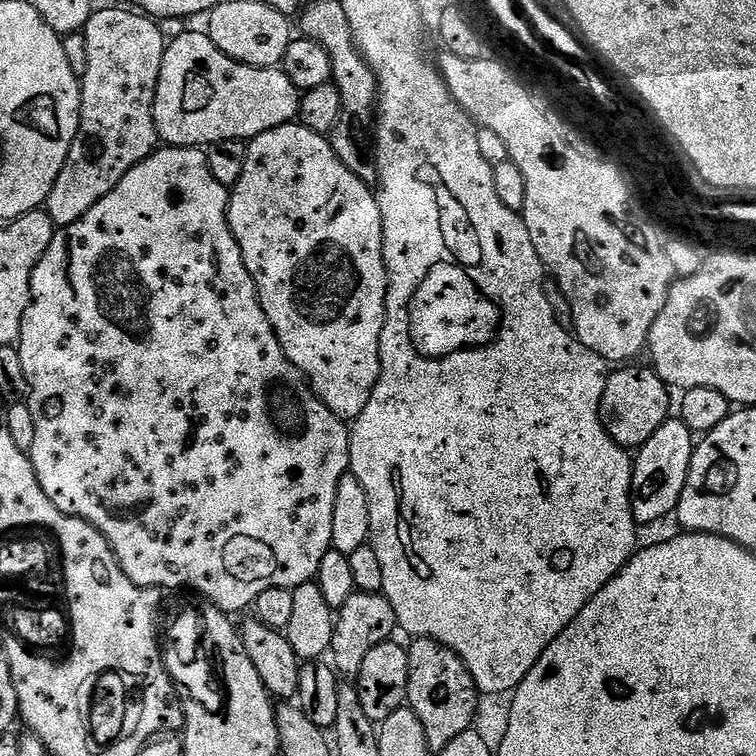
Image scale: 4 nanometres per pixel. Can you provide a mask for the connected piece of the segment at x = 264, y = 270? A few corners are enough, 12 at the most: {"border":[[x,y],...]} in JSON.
{"border":[[247,141],[228,225],[290,362],[355,422],[388,310],[376,192]]}

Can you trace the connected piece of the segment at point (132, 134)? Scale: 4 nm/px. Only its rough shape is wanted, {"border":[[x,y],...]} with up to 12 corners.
{"border":[[97,7],[83,30],[80,129],[46,205],[94,210],[161,143],[166,35]]}

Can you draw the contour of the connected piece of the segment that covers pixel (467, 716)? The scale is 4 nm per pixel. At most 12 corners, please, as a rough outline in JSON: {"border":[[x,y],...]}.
{"border":[[407,645],[406,704],[439,754],[473,727],[481,693],[454,650]]}

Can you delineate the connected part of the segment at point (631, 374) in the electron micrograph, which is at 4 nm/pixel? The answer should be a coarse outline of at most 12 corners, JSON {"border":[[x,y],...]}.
{"border":[[617,367],[600,403],[606,434],[639,450],[670,419],[651,367]]}

